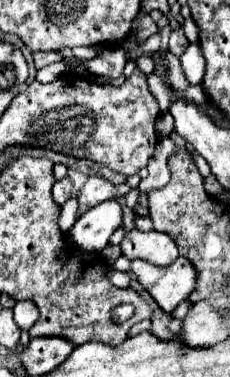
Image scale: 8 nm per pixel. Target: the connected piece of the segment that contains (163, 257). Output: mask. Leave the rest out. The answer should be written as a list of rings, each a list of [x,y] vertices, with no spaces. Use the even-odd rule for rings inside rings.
[[[126,231],[120,249],[128,259],[144,259],[154,265],[172,265],[178,257],[178,249],[172,237],[160,231]]]

